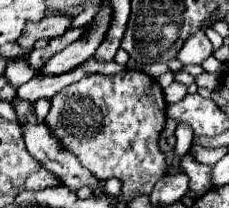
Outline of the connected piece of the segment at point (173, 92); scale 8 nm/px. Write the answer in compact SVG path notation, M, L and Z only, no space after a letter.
M173 82L168 89L164 89L164 95L166 95L166 101L172 105L184 99L184 95L188 93L188 87L182 83Z

